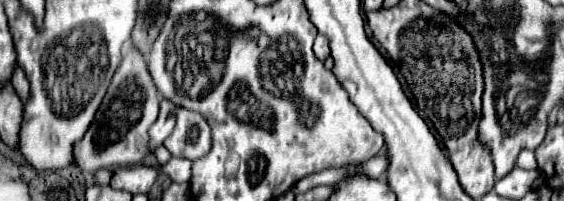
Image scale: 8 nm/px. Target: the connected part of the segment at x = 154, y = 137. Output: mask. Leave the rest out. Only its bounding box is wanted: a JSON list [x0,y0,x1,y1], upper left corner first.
[149,99,175,151]

